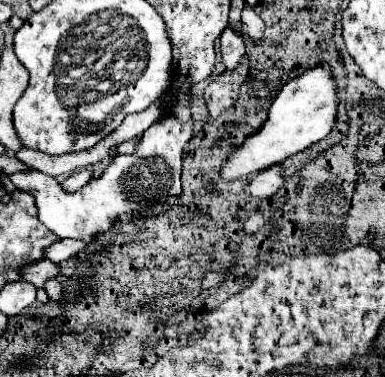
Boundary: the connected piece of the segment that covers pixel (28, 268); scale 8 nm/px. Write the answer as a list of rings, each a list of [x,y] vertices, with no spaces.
[[[39,259],[39,261],[33,261],[29,265],[23,265],[23,269],[19,269],[19,273],[21,273],[23,281],[29,281],[29,283],[33,283],[37,287],[43,287],[43,283],[49,277],[57,277],[59,275],[59,269],[49,259]]]

